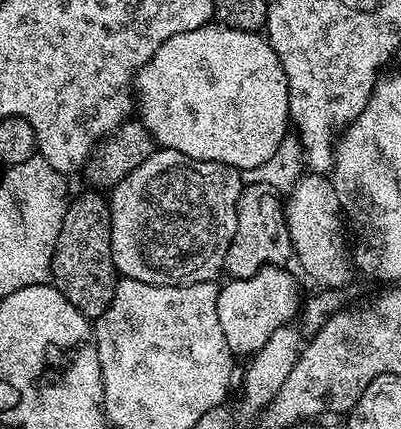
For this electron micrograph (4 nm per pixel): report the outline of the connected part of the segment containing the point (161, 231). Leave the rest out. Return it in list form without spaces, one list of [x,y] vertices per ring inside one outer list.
[[[154,149],[153,155],[147,160],[143,160],[143,164],[139,164],[139,168],[135,168],[135,172],[131,172],[121,183],[114,186],[107,198],[111,212],[111,252],[113,253],[113,265],[116,266],[118,275],[155,286],[191,286],[200,282],[214,281],[217,278],[216,274],[222,273],[227,248],[235,236],[237,205],[242,189],[242,171],[236,170],[234,166],[224,166],[207,160],[195,160],[191,156],[183,156],[183,152],[174,150]]]

